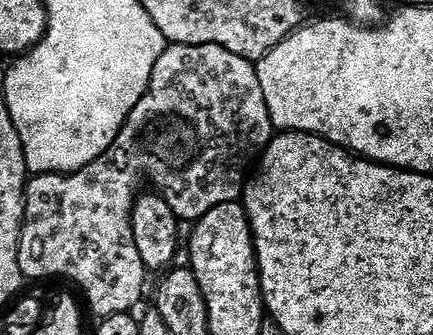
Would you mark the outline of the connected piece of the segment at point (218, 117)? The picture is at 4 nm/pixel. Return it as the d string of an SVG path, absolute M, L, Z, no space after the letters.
M168 43L165 51L159 56L159 60L155 60L155 68L151 68L151 76L143 96L139 96L139 100L135 104L135 108L131 108L127 120L118 125L113 145L107 147L99 156L95 156L95 160L91 160L91 164L83 164L83 168L71 170L67 174L35 174L26 181L25 219L21 222L21 235L17 245L17 259L22 275L26 279L33 278L36 274L62 274L63 277L70 278L85 293L85 298L89 301L90 308L97 313L98 319L132 311L134 309L132 306L141 298L141 289L144 288L145 277L147 277L143 260L139 260L139 252L135 249L135 240L131 236L131 220L129 219L129 209L133 207L133 200L144 187L141 185L145 181L171 181L173 166L165 158L174 158L177 161L177 186L181 191L169 198L171 208L182 215L196 216L202 214L204 210L211 208L214 204L223 204L240 199L242 189L247 181L247 175L251 170L251 163L258 157L259 148L265 147L274 133L275 127L267 112L267 104L263 100L263 88L259 88L257 67L250 59L239 56L235 52L227 52L227 48L223 48L219 44Z

